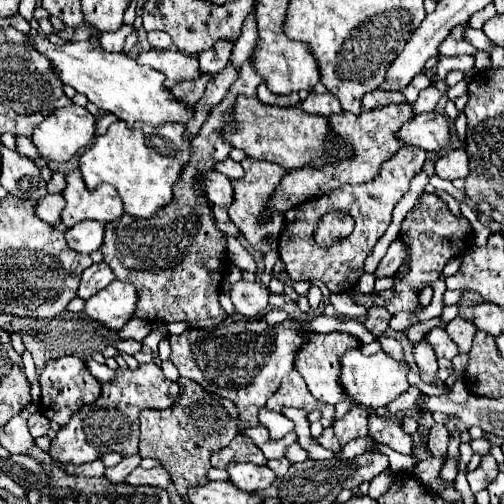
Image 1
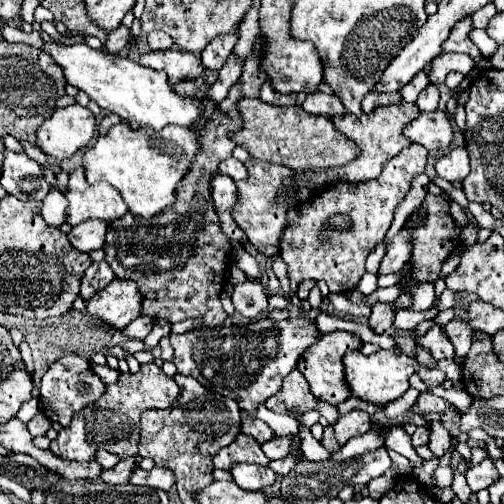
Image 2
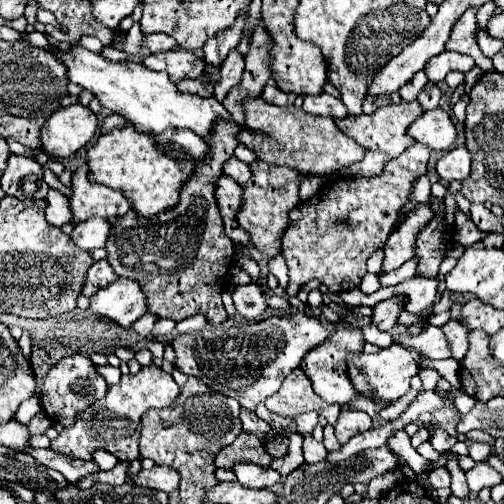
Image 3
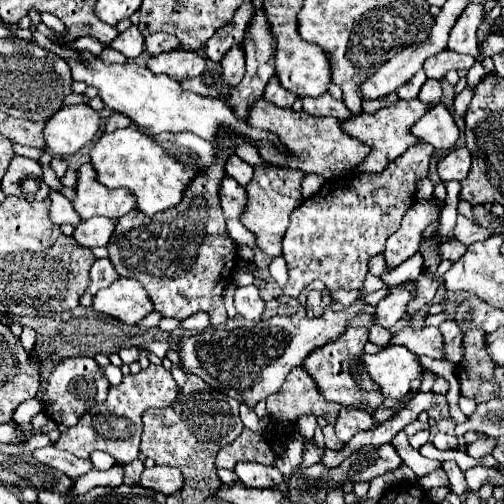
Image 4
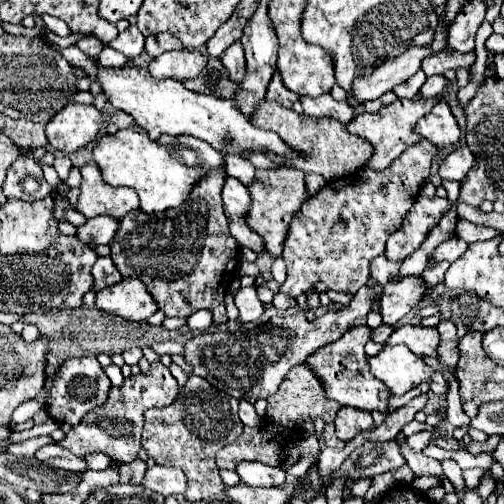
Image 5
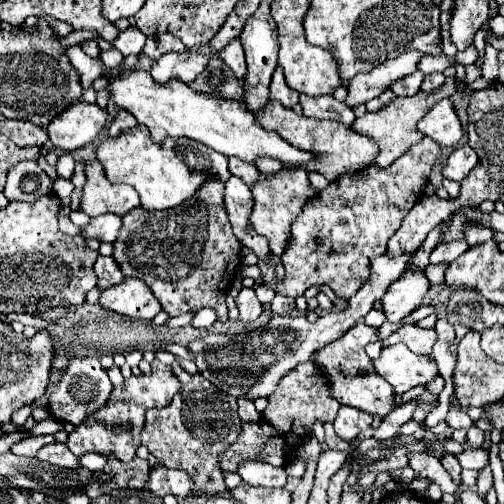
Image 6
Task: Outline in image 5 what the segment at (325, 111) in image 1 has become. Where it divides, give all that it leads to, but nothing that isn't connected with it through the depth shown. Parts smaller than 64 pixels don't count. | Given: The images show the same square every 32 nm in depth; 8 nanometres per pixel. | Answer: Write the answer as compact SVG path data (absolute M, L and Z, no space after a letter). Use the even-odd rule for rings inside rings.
M330 94L318 96L318 98L308 98L302 96L300 98L304 114L306 116L314 116L314 118L336 118L342 124L348 124L354 118L352 108L348 108L348 104L334 100Z

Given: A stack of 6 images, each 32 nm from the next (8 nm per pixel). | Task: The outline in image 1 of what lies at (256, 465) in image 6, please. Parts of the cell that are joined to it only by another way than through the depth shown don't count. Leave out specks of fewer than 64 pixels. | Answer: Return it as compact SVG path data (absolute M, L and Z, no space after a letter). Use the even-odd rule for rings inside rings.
M230 464L226 472L230 476L228 480L236 484L236 488L250 494L272 486L272 482L276 480L276 474L268 466L256 466L256 464Z

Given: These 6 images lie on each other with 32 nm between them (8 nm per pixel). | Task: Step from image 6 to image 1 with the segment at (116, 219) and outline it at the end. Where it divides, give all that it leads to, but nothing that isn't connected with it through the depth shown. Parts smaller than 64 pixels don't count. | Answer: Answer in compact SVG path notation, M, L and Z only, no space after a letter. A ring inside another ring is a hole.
M94 220L80 222L72 228L68 228L64 238L66 238L68 248L72 248L74 252L90 254L90 252L98 250L104 240L104 224L94 222Z

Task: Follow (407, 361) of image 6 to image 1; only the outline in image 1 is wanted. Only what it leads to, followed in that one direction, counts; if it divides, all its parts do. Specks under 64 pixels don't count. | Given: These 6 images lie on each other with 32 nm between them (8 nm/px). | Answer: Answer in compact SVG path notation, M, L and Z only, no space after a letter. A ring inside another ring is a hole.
M354 348L340 358L340 386L344 388L352 404L362 408L382 408L408 390L408 380L406 380L408 370L410 370L408 364L396 362L384 352L378 352L374 356L364 356L358 348Z

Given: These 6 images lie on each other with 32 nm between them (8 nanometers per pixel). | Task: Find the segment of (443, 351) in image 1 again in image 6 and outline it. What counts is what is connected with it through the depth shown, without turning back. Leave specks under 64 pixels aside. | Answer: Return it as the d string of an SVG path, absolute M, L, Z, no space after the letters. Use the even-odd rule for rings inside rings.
M406 324L400 326L392 336L388 336L382 346L392 346L392 344L406 344L414 354L424 354L430 356L432 354L432 346L436 342L436 330L434 328L418 328L414 324Z

